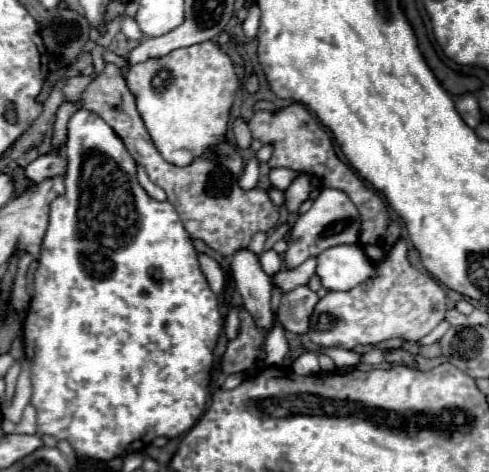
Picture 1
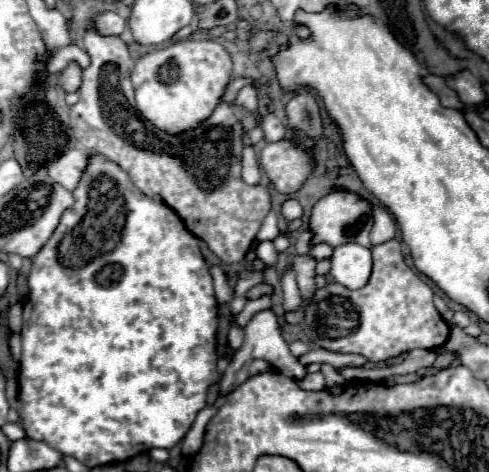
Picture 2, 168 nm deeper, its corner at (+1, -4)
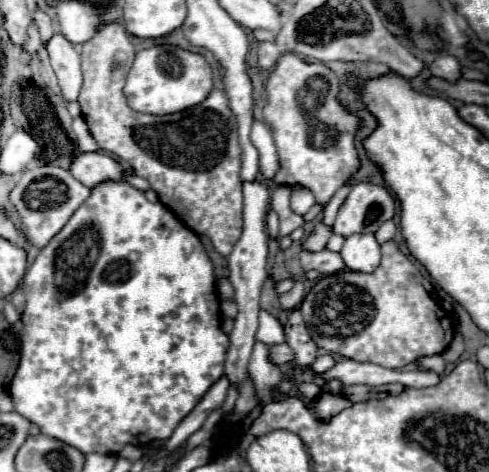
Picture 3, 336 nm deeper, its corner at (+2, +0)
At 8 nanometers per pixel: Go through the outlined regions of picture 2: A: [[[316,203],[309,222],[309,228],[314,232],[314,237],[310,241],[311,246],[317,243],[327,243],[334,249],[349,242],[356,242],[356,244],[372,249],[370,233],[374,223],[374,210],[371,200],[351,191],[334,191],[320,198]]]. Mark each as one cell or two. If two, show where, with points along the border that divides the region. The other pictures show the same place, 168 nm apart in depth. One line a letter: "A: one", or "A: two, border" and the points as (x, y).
A: one

